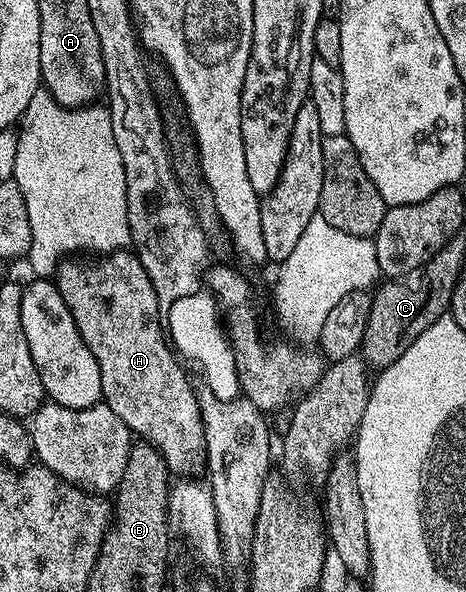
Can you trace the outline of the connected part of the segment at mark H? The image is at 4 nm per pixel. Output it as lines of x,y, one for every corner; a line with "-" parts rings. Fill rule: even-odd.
119,249
95,259
98,259
95,263
63,262
56,272
56,282
84,345
88,345
92,357
96,357
96,365
100,365
105,406
110,407
139,440
151,443
175,476
201,476
206,465
206,434
200,399
197,394
194,396
185,371
178,365
180,359
168,342
163,320
158,320
160,304
156,289
152,289
152,281
133,250

